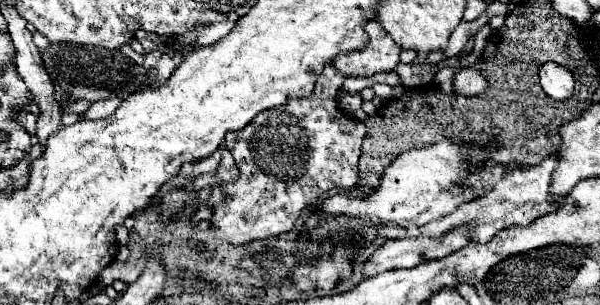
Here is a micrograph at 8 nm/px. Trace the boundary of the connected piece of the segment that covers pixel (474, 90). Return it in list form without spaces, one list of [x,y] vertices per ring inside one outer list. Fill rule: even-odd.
[[[464,66],[454,76],[454,92],[460,96],[476,96],[486,90],[486,78],[482,78],[476,66]]]

